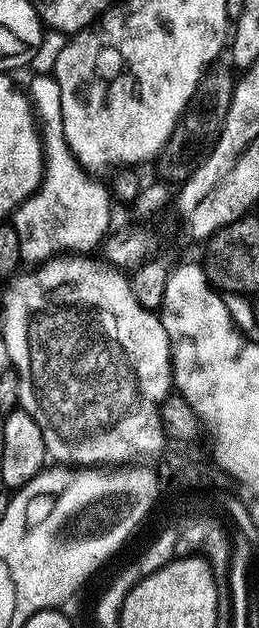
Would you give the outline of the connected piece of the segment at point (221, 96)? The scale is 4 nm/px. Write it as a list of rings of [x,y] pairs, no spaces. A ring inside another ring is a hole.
[[[210,68],[202,77],[201,82],[197,84],[195,95],[189,100],[188,107],[177,121],[173,134],[170,135],[167,143],[155,158],[156,176],[166,183],[174,183],[173,181],[184,183],[203,164],[207,155],[211,155],[211,151],[219,139],[221,129],[227,119],[229,104],[233,98],[235,77],[227,70],[217,68]]]

